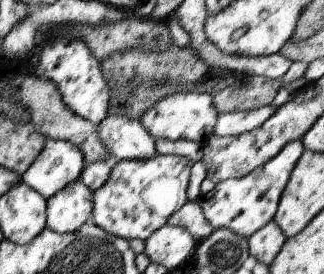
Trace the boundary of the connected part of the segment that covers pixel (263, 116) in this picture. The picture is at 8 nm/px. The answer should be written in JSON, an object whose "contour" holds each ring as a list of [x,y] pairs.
{"contour":[[[272,104],[259,107],[248,112],[231,112],[219,114],[217,125],[215,125],[215,134],[218,136],[232,136],[240,133],[257,129],[269,119],[279,106]]]}

